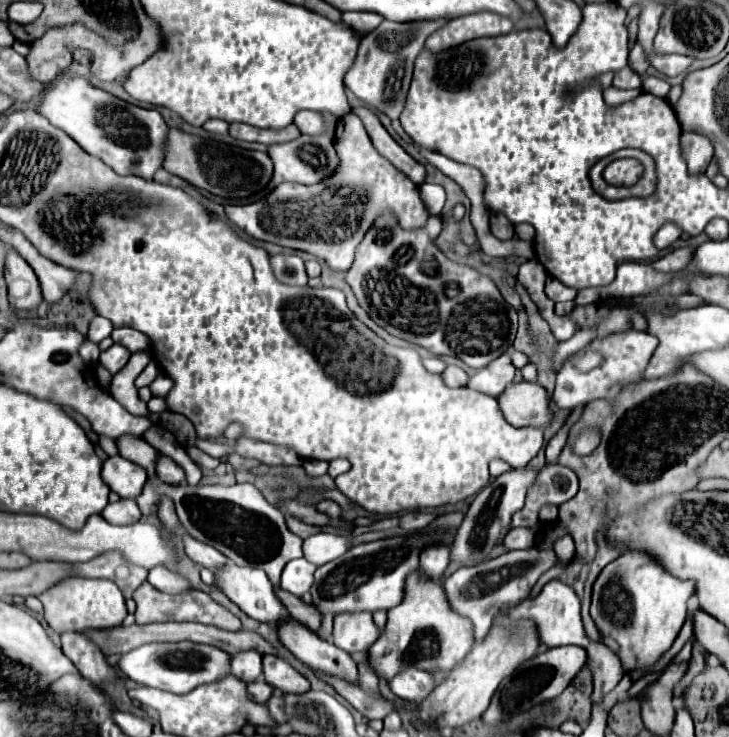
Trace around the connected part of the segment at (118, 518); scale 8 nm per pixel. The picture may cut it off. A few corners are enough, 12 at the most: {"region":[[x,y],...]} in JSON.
{"region":[[135,499],[109,503],[101,515],[113,525],[141,519]]}

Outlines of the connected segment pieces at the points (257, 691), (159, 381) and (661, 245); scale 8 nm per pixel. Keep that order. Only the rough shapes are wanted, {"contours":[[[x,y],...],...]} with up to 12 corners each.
{"contours":[[[263,679],[249,683],[247,693],[255,703],[267,703],[273,687]],[[167,375],[159,377],[149,385],[155,397],[165,397],[171,387]],[[673,223],[665,225],[653,235],[657,249],[671,247],[681,229]]]}

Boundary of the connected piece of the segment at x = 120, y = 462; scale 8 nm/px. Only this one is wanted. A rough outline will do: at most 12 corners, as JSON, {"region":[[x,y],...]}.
{"region":[[115,455],[103,461],[103,481],[119,497],[137,497],[145,469]]}

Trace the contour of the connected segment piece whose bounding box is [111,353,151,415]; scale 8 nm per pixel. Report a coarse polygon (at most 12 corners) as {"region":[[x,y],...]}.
{"region":[[133,353],[111,379],[113,397],[133,415],[147,415],[135,379],[147,367],[147,353]]}

